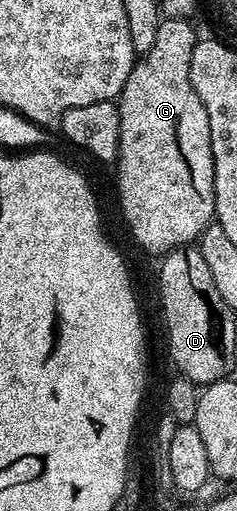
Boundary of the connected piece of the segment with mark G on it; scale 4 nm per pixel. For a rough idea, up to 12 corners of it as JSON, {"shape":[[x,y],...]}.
{"shape":[[161,20],[118,98],[116,193],[148,253],[216,216],[197,26]]}

